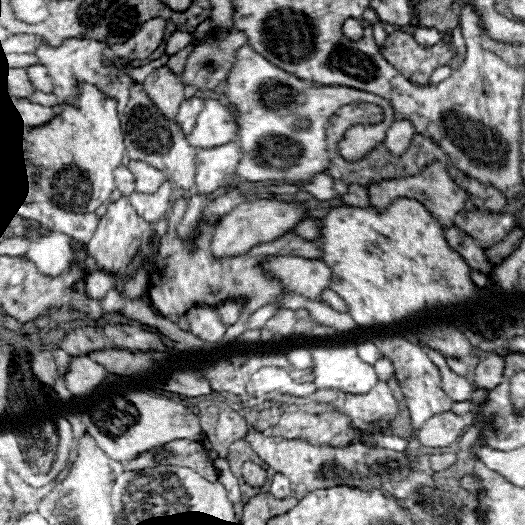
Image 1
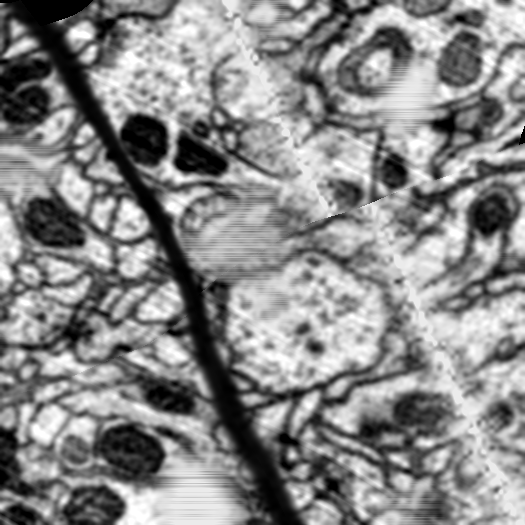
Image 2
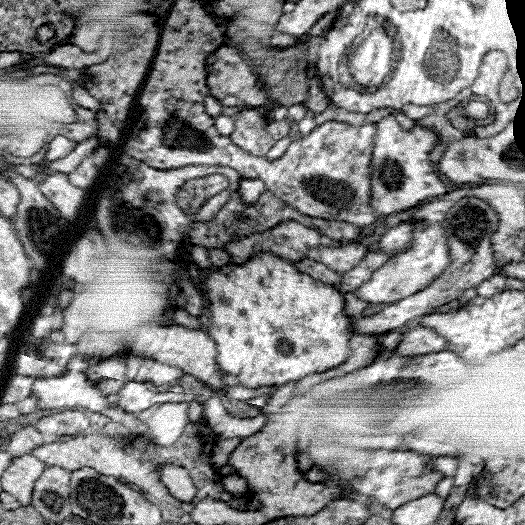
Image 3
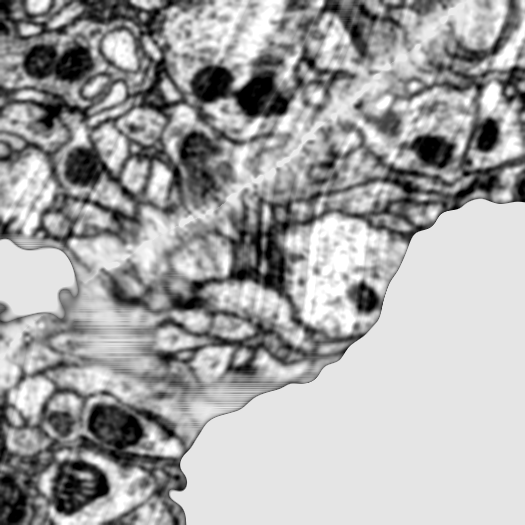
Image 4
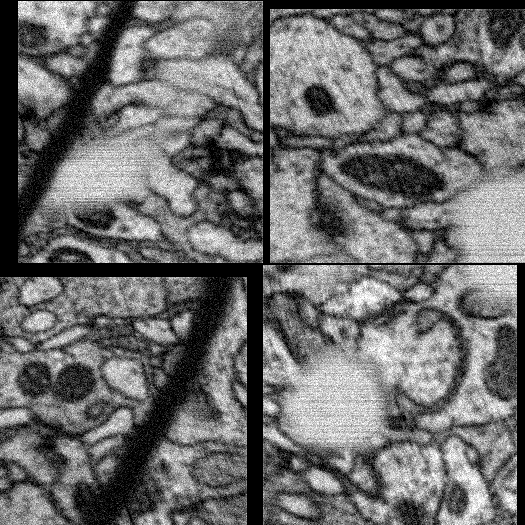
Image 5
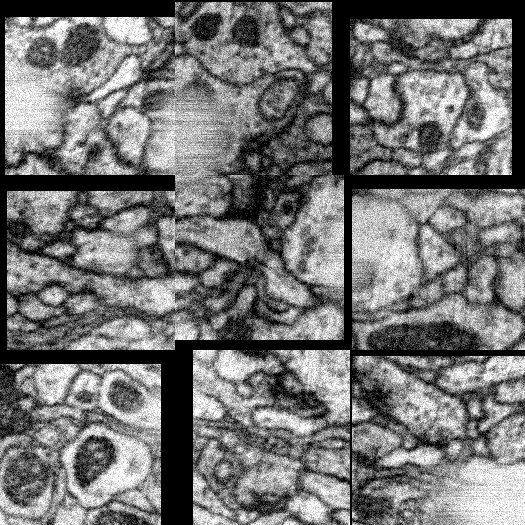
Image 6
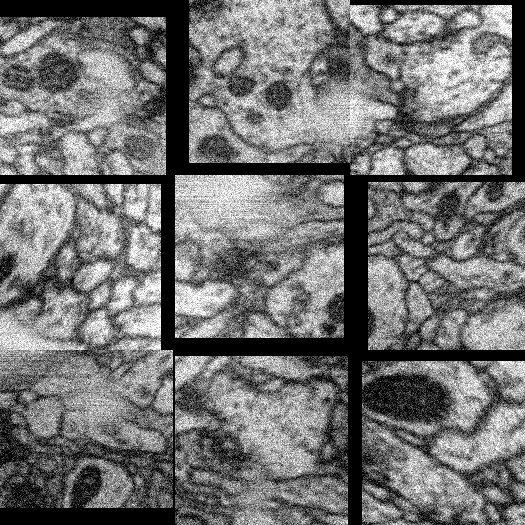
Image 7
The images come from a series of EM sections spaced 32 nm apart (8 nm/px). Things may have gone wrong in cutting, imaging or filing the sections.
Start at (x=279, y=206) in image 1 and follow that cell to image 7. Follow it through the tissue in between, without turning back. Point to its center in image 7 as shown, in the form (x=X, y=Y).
(x=180, y=263)

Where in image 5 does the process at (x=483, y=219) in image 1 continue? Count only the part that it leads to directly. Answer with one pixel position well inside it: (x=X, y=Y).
(x=379, y=30)

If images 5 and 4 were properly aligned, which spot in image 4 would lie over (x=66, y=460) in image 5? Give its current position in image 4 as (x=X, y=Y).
(x=66, y=131)

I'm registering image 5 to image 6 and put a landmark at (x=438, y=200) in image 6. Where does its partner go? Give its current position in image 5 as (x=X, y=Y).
(x=396, y=51)

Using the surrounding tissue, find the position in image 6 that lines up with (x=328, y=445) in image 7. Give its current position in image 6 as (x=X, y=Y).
(x=356, y=389)

